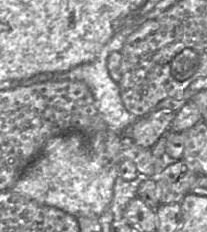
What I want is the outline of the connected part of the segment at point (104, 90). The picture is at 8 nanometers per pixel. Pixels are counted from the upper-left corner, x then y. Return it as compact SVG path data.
M129 26L118 31L103 46L98 56L91 62L80 64L66 72L46 72L54 73L54 79L57 81L71 80L84 82L91 90L95 106L107 127L118 135L123 135L125 130L128 129L138 119L138 117L129 113L123 105L120 95L120 87L109 75L107 60L110 53L120 51L122 49L127 37L135 31L135 28L136 26Z

